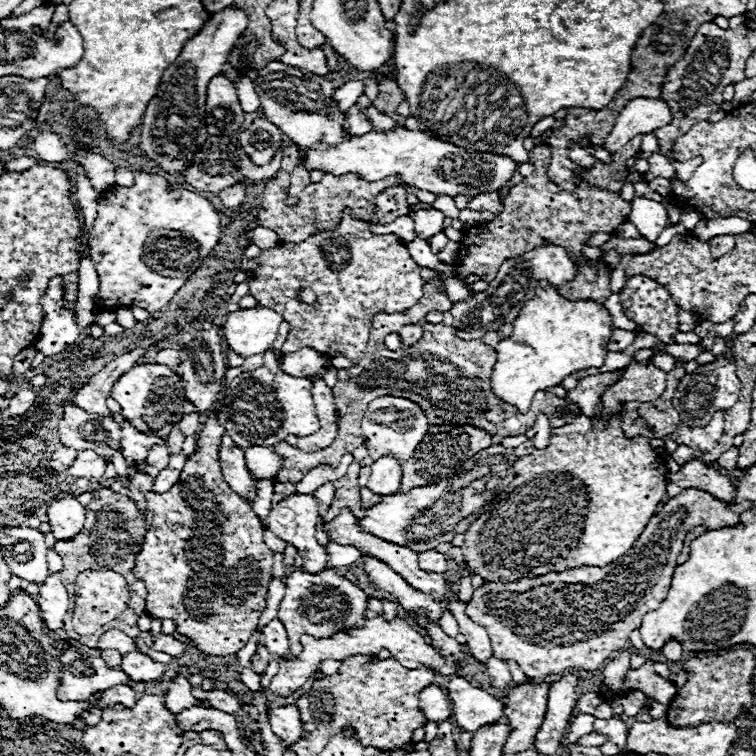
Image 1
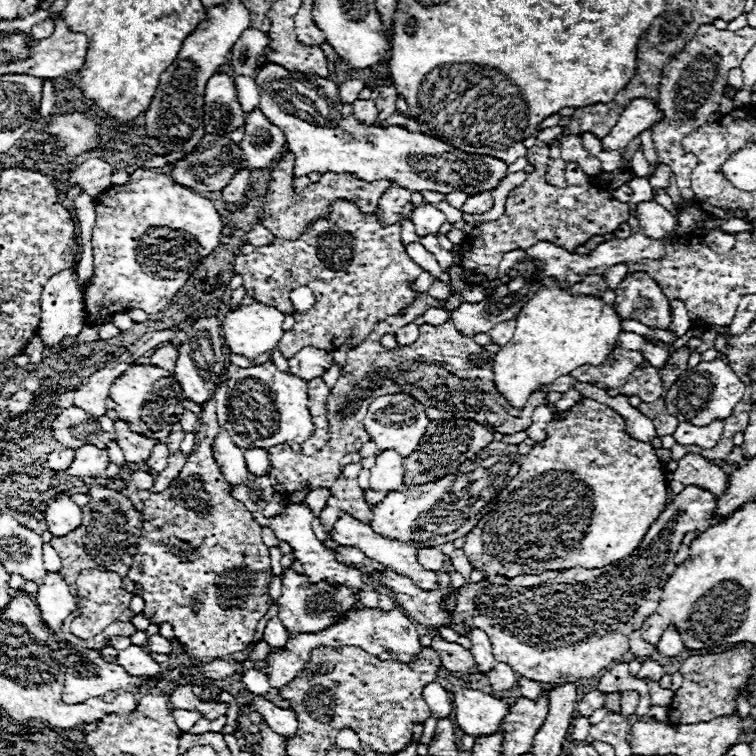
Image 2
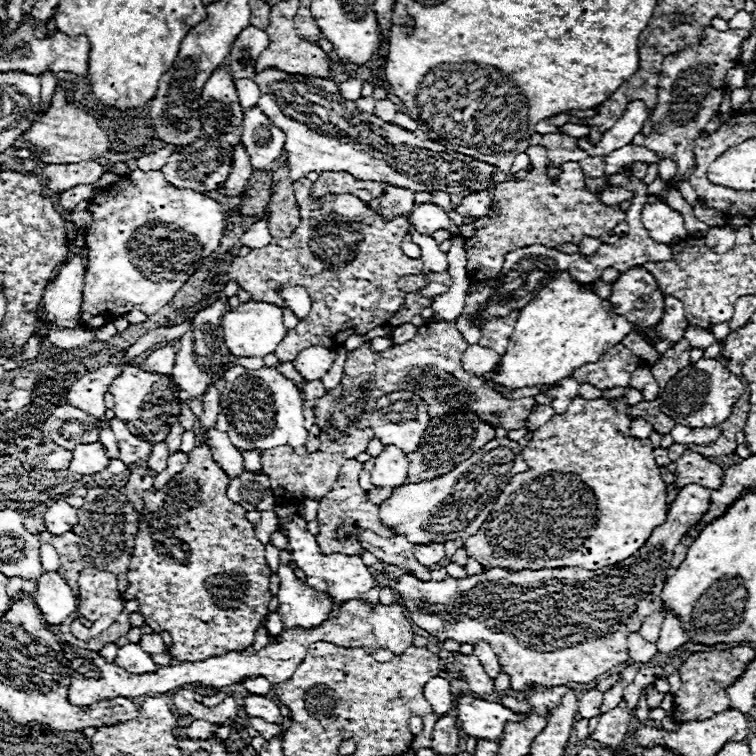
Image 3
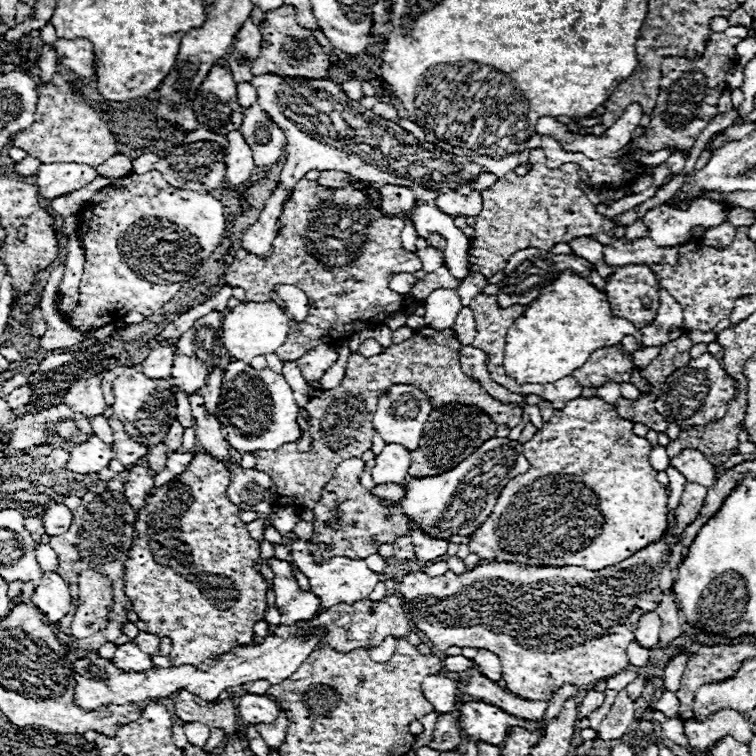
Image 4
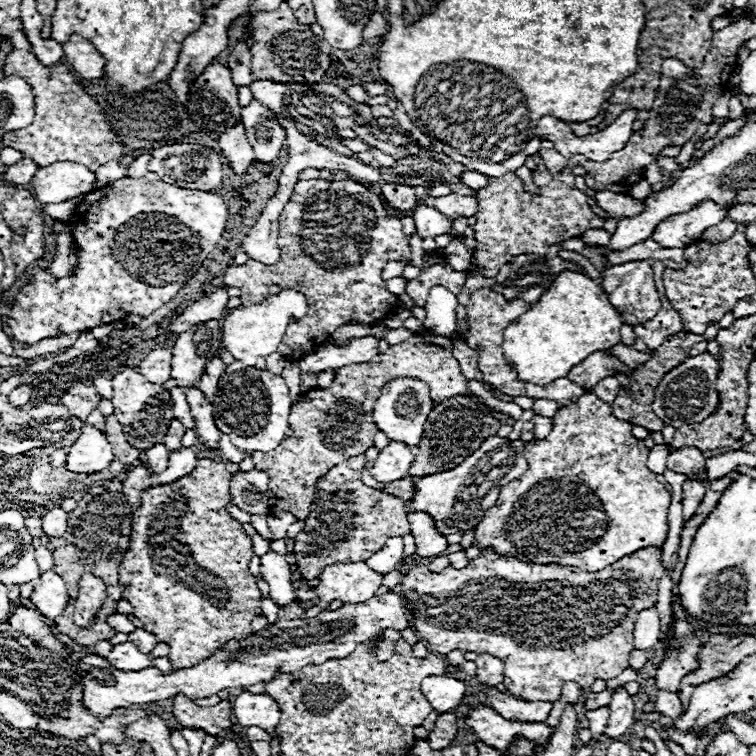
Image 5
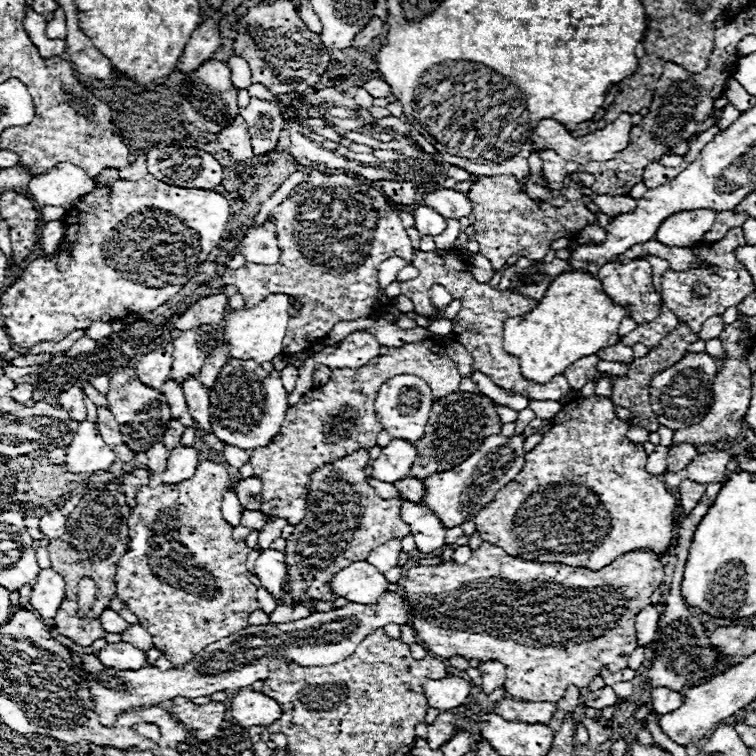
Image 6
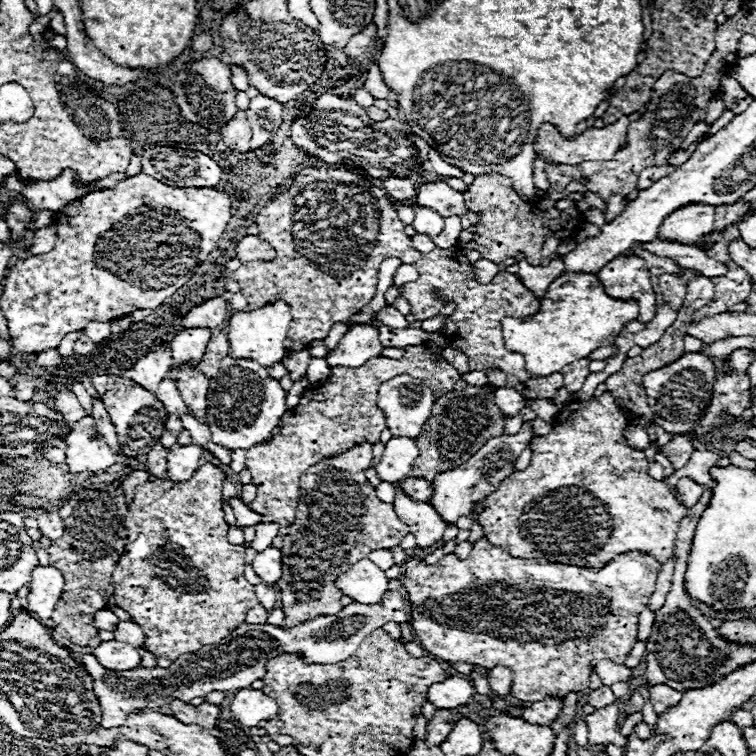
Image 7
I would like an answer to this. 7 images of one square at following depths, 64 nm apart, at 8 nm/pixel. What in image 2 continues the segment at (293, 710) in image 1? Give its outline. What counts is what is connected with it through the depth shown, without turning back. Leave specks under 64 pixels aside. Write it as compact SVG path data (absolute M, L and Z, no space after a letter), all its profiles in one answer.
M258 696L250 702L252 710L256 710L264 720L266 724L280 736L292 736L296 732L296 718L294 718L294 712L292 710L282 710L278 706L274 706L272 702L268 702L266 698Z

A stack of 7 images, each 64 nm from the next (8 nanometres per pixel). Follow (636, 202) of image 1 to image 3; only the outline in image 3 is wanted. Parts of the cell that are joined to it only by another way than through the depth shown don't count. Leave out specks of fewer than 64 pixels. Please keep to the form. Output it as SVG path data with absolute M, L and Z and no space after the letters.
M664 202L646 204L642 208L642 226L648 230L650 238L658 244L676 244L688 238L684 228L684 216L672 210Z

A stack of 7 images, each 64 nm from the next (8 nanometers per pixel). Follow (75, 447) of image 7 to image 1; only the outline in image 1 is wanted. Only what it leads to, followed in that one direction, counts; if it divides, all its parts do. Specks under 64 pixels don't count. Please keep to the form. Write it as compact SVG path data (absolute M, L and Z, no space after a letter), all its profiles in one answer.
M82 450L82 452L78 452L74 464L68 468L68 474L74 478L88 478L88 480L96 482L104 476L106 464L108 462L94 450Z

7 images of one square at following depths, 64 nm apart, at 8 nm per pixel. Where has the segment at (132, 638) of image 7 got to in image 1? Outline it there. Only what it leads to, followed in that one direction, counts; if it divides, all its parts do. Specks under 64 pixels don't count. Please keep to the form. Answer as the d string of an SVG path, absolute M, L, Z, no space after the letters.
M166 634L154 636L152 648L158 650L158 652L166 652L170 656L182 656L184 654L184 644L178 642L178 640L174 640L172 636L166 636Z

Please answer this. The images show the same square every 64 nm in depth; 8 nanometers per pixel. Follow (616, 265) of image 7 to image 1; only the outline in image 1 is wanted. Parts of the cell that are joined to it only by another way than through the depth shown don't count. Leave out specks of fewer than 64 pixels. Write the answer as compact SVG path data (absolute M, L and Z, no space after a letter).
M636 274L636 276L630 276L624 284L624 288L618 292L620 296L620 304L624 308L624 314L634 320L644 332L650 332L654 336L658 336L662 342L670 344L670 336L676 334L676 326L678 326L678 306L676 302L672 300L672 296L668 294L668 290L664 290L664 286L660 286L658 282L654 282L652 278L648 276L642 276L642 274Z

